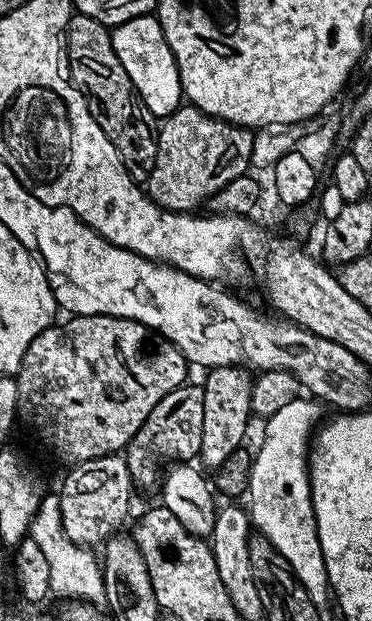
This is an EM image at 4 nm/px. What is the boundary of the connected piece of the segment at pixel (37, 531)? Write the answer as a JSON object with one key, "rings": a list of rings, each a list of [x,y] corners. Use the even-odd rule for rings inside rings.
{"rings":[[[44,494],[37,513],[29,528],[29,537],[37,541],[41,553],[45,553],[45,561],[49,561],[49,577],[52,592],[67,601],[82,601],[88,605],[99,605],[103,597],[103,569],[96,552],[90,547],[82,547],[69,537],[65,537],[65,529],[61,525],[61,505],[58,494]]]}

